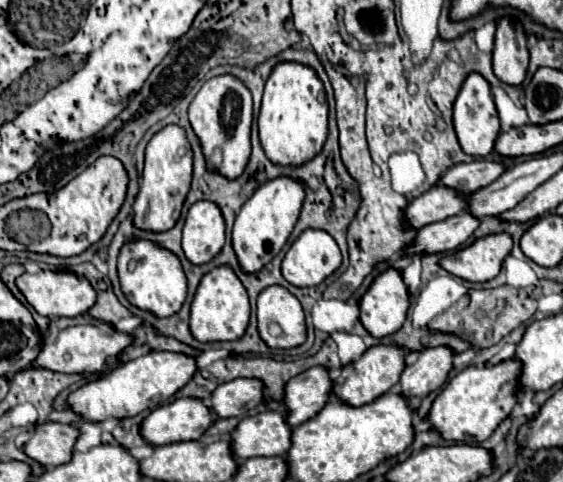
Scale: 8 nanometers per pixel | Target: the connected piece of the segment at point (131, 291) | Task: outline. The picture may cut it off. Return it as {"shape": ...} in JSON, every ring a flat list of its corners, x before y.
{"shape":[[140,238,124,242,118,254,118,276,122,292,130,304,142,310,150,310,156,316,176,314,186,300,186,276,178,256,174,256,174,252,166,252,166,248,154,244,152,240]]}

